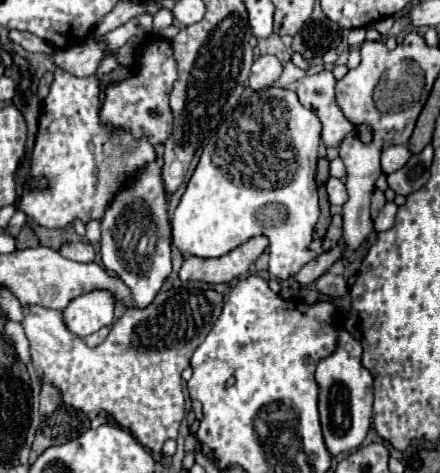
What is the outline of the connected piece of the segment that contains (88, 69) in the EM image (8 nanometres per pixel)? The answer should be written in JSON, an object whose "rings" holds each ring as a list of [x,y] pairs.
{"rings":[[[85,40],[73,48],[67,48],[67,50],[57,50],[55,54],[55,66],[73,74],[73,76],[79,76],[79,78],[87,78],[87,76],[93,76],[101,58],[103,58],[103,44],[95,42],[95,40]]]}

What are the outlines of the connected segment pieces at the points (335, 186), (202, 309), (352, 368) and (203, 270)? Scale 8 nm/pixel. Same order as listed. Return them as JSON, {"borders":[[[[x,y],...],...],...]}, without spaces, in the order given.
{"borders":[[[[329,178],[327,180],[327,194],[329,194],[329,202],[335,204],[335,206],[343,206],[347,202],[345,184],[339,178]]],[[[171,288],[159,292],[157,298],[147,308],[131,306],[125,314],[113,324],[105,342],[95,348],[89,348],[77,334],[73,334],[65,322],[63,312],[43,308],[43,306],[25,306],[23,328],[31,344],[33,366],[41,382],[57,386],[61,400],[67,406],[81,410],[87,418],[97,418],[101,412],[111,416],[123,430],[129,430],[143,446],[153,452],[161,452],[165,440],[177,438],[179,424],[185,416],[185,396],[181,372],[189,366],[191,354],[205,340],[213,324],[217,322],[223,310],[223,294],[215,290],[199,288]]],[[[339,330],[339,346],[317,366],[315,380],[321,388],[319,392],[319,414],[327,450],[337,456],[351,452],[361,446],[371,428],[371,408],[373,408],[373,378],[361,364],[361,344],[345,330]]],[[[255,236],[219,258],[189,256],[181,266],[179,278],[209,282],[209,284],[221,284],[221,282],[227,284],[247,274],[251,264],[265,252],[267,246],[269,246],[269,240],[265,236]]]]}

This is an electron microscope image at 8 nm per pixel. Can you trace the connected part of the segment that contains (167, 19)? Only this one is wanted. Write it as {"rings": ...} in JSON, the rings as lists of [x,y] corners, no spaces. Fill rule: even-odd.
{"rings":[[[165,8],[160,9],[153,17],[153,30],[159,31],[163,30],[163,28],[167,28],[167,26],[171,26],[173,19],[174,17],[170,10]]]}

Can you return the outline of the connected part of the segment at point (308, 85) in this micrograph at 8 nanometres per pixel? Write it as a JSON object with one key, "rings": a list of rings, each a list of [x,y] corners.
{"rings":[[[321,70],[319,74],[303,76],[295,82],[295,90],[301,104],[311,108],[323,124],[321,138],[325,146],[327,148],[341,146],[345,136],[351,134],[353,130],[357,132],[361,142],[371,142],[373,140],[371,126],[365,126],[365,124],[357,126],[349,122],[345,114],[341,114],[341,108],[337,106],[337,100],[335,100],[335,84],[337,80],[331,70]]]}

